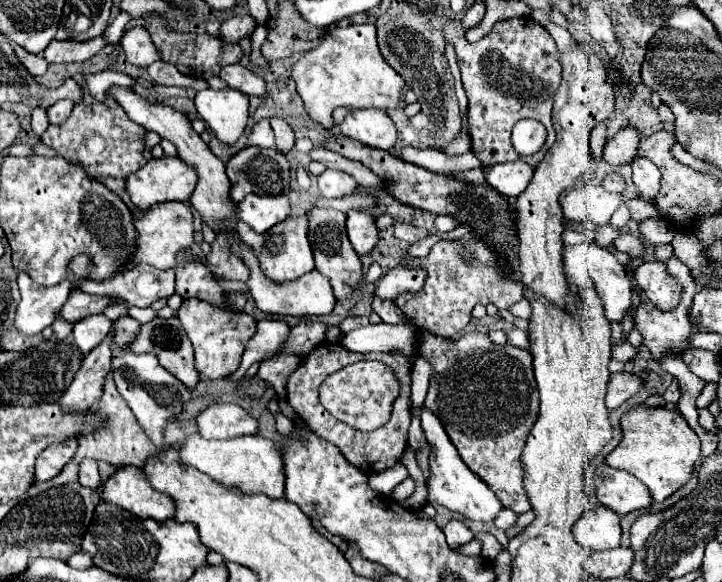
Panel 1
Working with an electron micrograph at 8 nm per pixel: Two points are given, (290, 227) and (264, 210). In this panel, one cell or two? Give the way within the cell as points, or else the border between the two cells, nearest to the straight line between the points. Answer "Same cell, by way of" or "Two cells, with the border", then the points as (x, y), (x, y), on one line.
Two cells, with the border (241, 220), (248, 224), (253, 232), (264, 234), (268, 232), (268, 229), (274, 227), (276, 223), (284, 221), (290, 214)

